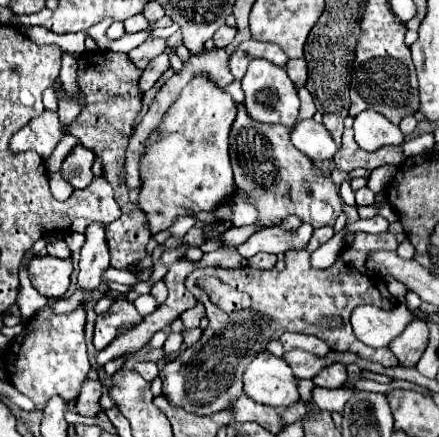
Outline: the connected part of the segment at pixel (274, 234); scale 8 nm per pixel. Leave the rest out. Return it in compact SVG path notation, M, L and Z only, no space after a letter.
M304 223L296 233L288 233L276 225L266 227L262 231L256 231L252 237L248 237L242 245L238 245L238 253L244 259L250 259L260 251L278 255L278 253L284 253L292 247L304 247L310 241L312 231L314 231L312 225L308 225L308 223Z

